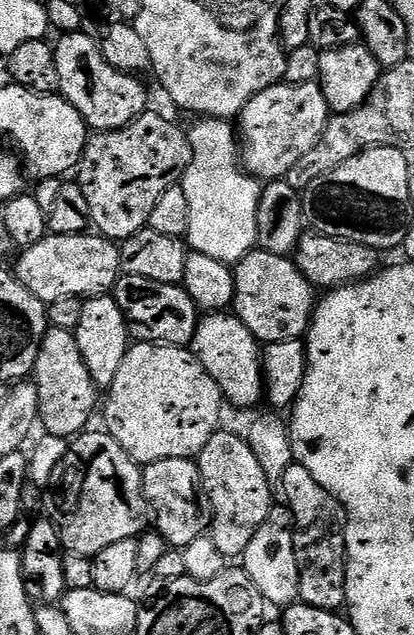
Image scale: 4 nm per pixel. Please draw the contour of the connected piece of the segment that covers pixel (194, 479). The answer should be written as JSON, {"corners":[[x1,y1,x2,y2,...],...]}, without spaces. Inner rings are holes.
{"corners":[[167,457,163,461,144,464,141,480,145,500,155,520,155,530,165,538,170,548,184,549,195,541,195,537,210,530,213,509,209,505,201,470,192,458]]}

